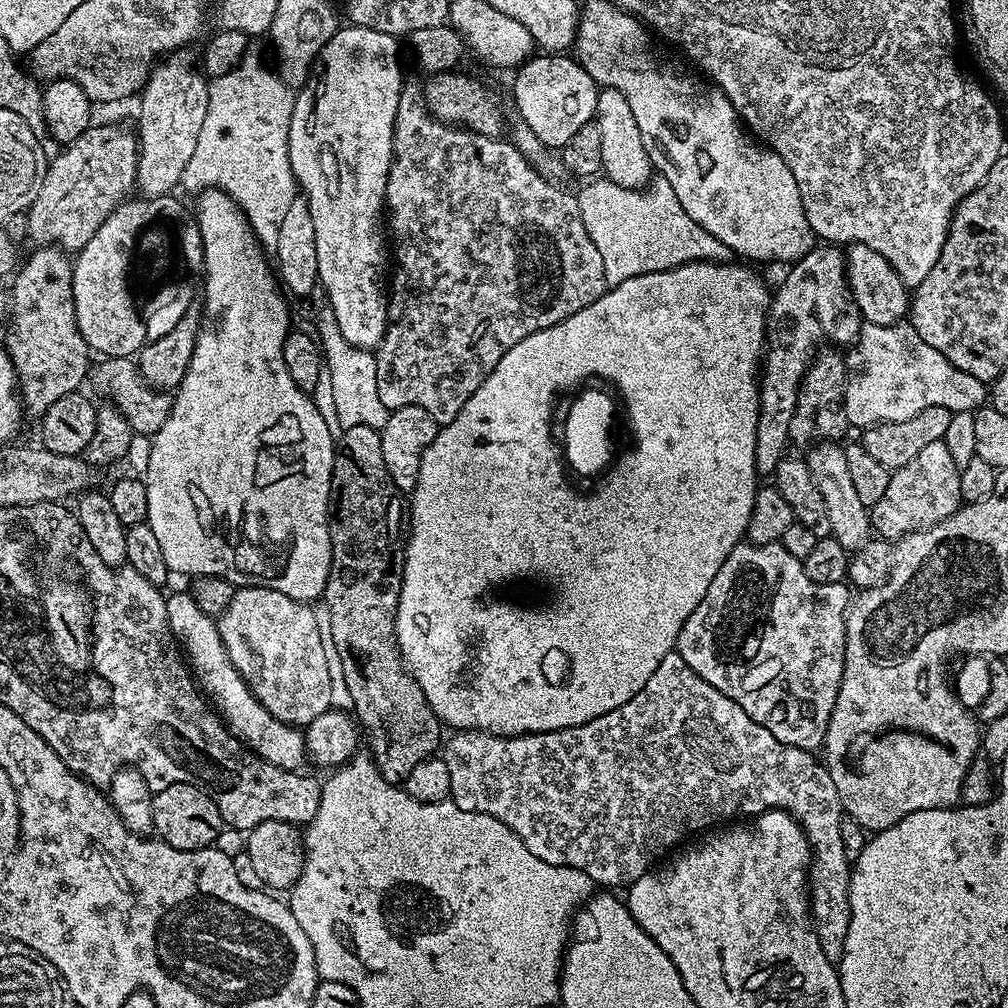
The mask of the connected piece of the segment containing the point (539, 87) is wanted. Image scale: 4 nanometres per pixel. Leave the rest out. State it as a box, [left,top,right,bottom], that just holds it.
[512,54,598,150]

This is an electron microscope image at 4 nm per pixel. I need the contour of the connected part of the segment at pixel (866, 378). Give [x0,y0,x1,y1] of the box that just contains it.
[846,322,985,429]

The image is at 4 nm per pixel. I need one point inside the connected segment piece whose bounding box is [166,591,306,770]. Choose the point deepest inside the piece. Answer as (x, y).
(282, 745)

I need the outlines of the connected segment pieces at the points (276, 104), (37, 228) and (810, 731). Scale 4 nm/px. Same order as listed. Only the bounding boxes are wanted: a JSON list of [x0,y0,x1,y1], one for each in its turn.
[[180,48,298,246],[27,123,140,254],[675,542,850,750]]

